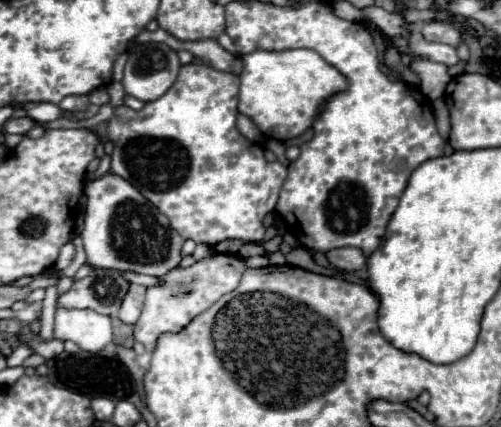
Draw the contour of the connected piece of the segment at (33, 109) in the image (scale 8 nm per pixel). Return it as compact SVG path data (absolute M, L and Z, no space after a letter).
M28 103L28 105L24 105L24 109L26 109L28 117L38 123L50 123L60 117L60 109L54 103Z

